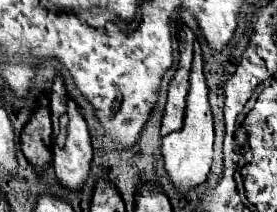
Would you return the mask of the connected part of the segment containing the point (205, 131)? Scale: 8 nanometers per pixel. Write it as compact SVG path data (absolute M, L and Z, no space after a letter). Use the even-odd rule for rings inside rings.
M195 40L195 58L193 58L189 82L191 82L191 88L189 88L189 96L187 96L185 124L179 132L171 132L171 134L163 136L163 146L161 146L167 174L171 176L171 182L179 188L179 192L189 192L197 184L203 184L211 170L211 158L213 158L213 114L211 114L211 106L207 100L209 88L205 82L203 54L201 54L199 40Z

